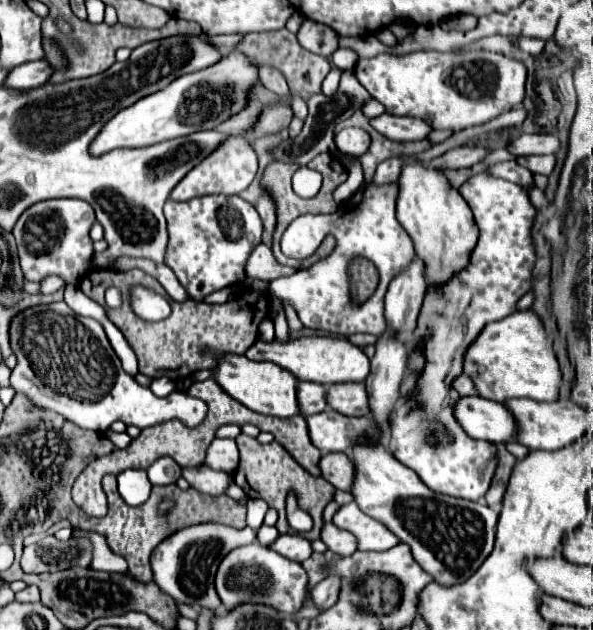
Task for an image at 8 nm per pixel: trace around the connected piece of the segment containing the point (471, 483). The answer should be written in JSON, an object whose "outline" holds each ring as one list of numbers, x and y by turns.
{"outline":[[489,173,473,175,461,185,459,193,475,215,479,241,471,251,469,263,461,271,447,283,425,293,411,345,413,351,421,351,425,367,419,373,415,389,403,395,391,413,389,451,403,465,411,467,429,489,479,501,495,475,499,463,497,447,471,439,463,431,453,413,459,393,451,389,451,381,463,375,465,351,483,327,517,311,517,301,533,289,531,273,537,255,531,227,537,211,521,185]]}

